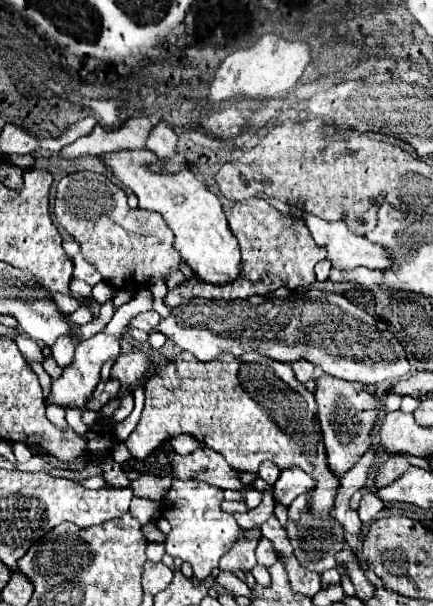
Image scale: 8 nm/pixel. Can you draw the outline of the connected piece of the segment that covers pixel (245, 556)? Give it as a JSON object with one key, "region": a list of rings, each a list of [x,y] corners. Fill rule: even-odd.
{"region":[[[250,529],[244,531],[244,537],[232,547],[232,551],[228,551],[228,555],[224,555],[220,559],[220,569],[222,571],[252,571],[252,567],[256,565],[256,557],[254,557],[254,549],[258,545],[256,533],[260,533],[260,529]]]}

